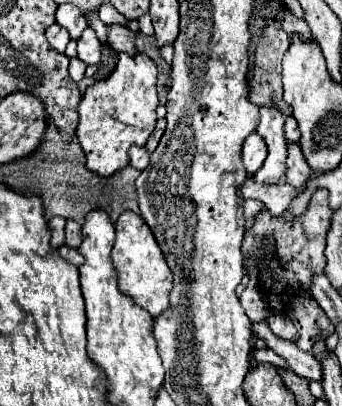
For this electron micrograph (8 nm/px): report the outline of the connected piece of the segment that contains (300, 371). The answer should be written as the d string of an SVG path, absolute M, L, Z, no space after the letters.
M261 321L261 323L253 323L253 333L255 337L261 337L267 341L267 345L279 353L281 357L287 359L289 363L289 369L293 373L297 373L299 377L303 379L309 379L309 381L321 381L323 379L323 371L321 371L321 363L315 355L311 353L305 353L301 351L295 343L291 341L283 341L279 337L275 337L267 325L267 321Z

